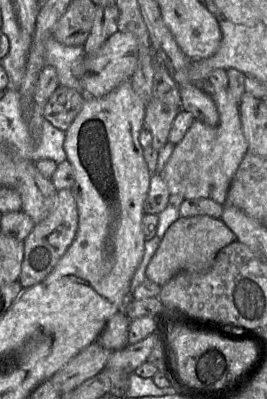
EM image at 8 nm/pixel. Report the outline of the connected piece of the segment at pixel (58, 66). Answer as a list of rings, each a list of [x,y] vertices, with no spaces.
[[[50,37],[45,46],[45,65],[53,66],[59,85],[83,92],[79,78],[73,73],[73,66],[84,56],[84,46],[67,46]]]

